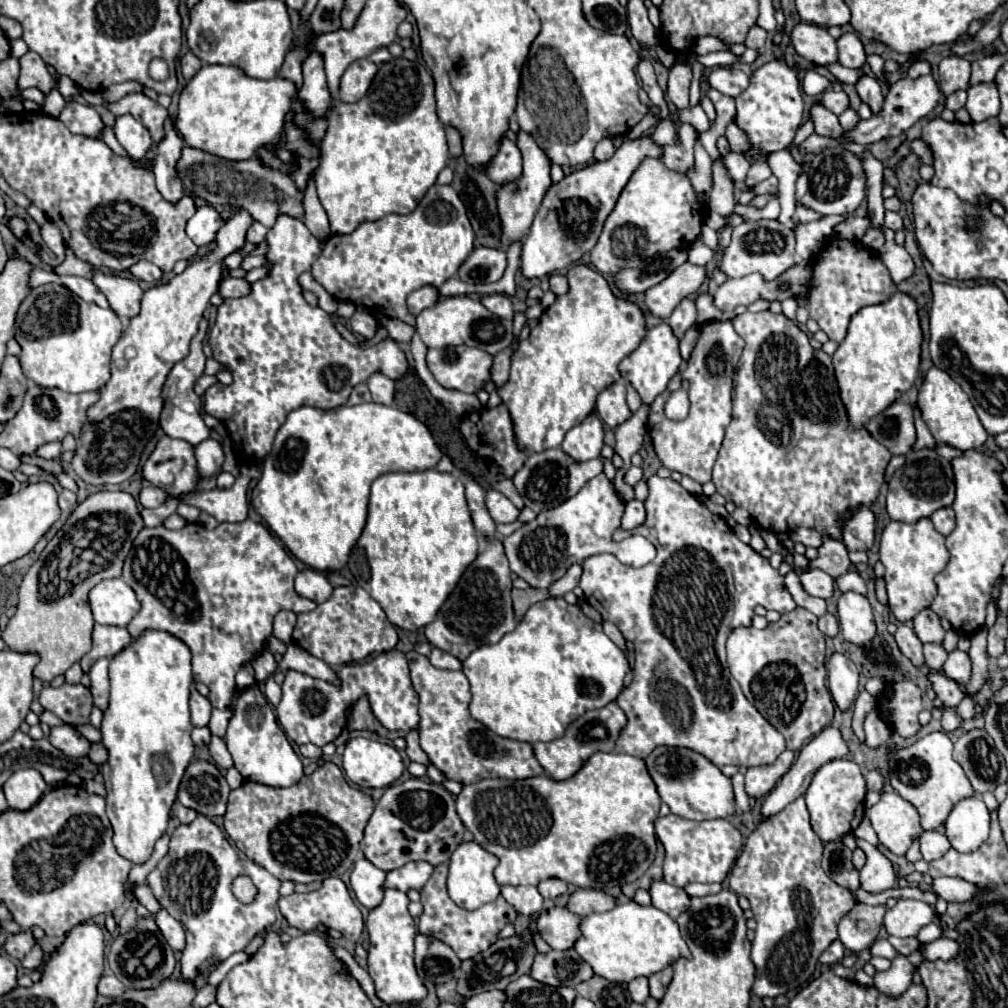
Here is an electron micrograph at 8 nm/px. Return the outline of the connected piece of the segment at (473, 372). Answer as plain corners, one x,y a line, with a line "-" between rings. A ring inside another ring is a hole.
458,345
448,349
428,349
426,363
442,387
478,393
490,379
492,355
476,347

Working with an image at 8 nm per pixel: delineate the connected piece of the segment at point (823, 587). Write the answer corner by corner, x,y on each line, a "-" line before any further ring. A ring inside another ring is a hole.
806,567
798,577
800,577
800,583
802,583
802,587
808,595
822,597
822,599
832,597
834,579
828,573
824,573
820,569
814,569
814,567

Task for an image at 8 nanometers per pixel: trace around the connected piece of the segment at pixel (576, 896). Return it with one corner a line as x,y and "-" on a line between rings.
578,889
578,891
572,893
566,907
576,915
600,913
600,911
614,909
616,907
616,897
612,897
610,893
596,891
596,889

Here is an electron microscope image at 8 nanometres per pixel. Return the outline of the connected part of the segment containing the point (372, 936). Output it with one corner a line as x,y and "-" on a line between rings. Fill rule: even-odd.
386,889
384,901
370,911
365,920
365,928
369,933
370,949
368,949
368,973
376,983
376,995
386,1003
396,1005
418,1005
428,989
424,981
418,977
414,967
414,919
408,913
408,897
398,889

